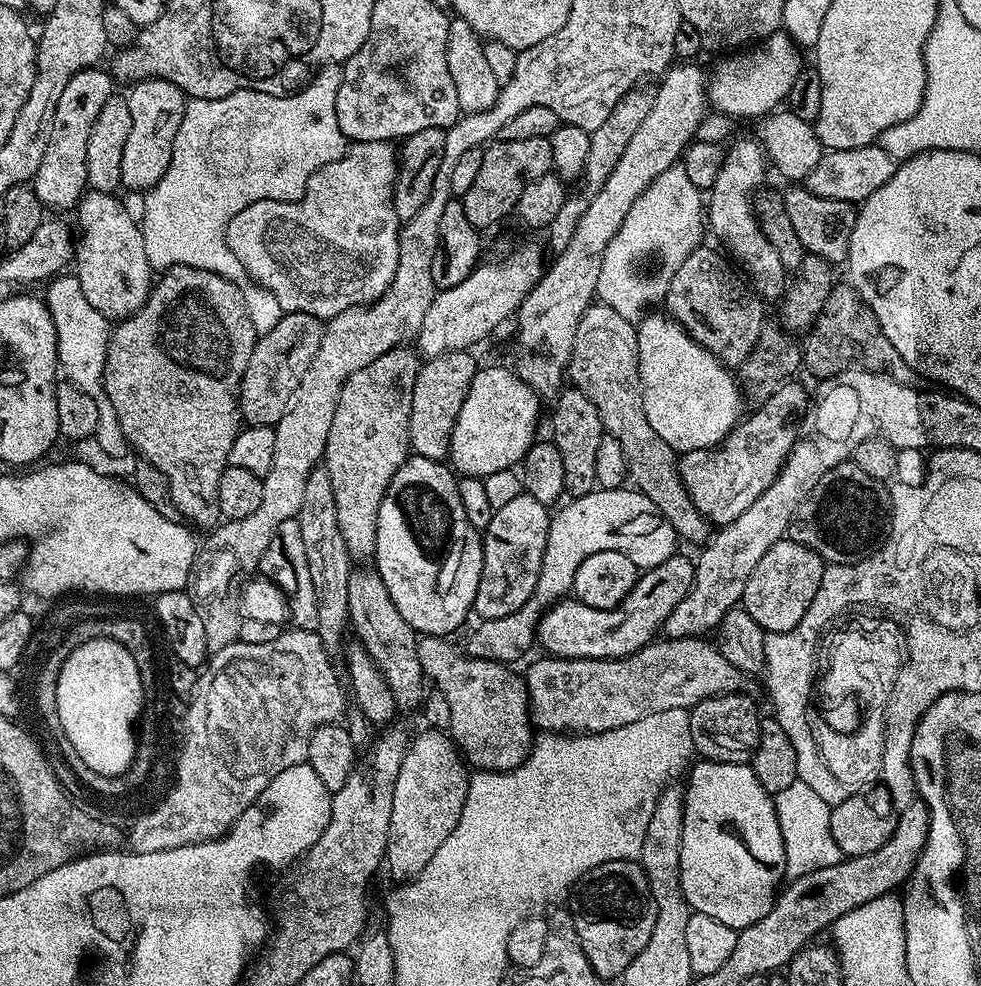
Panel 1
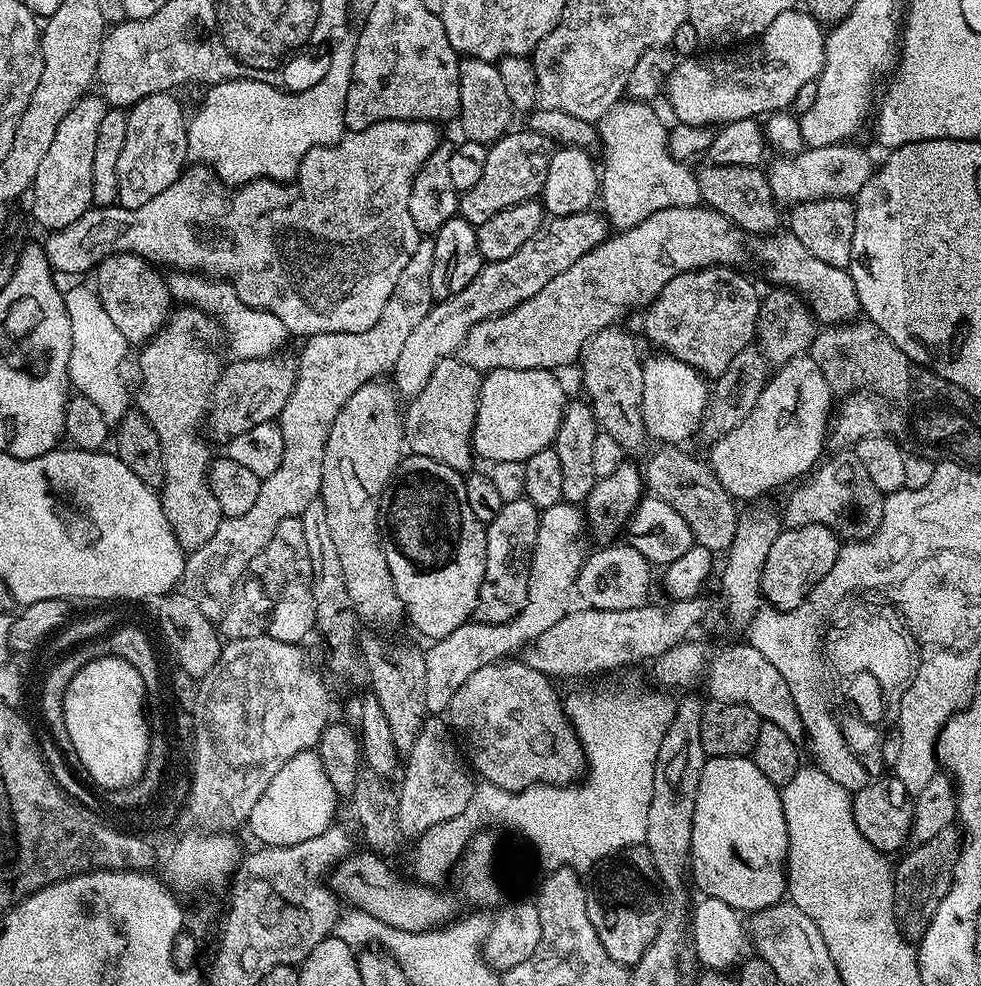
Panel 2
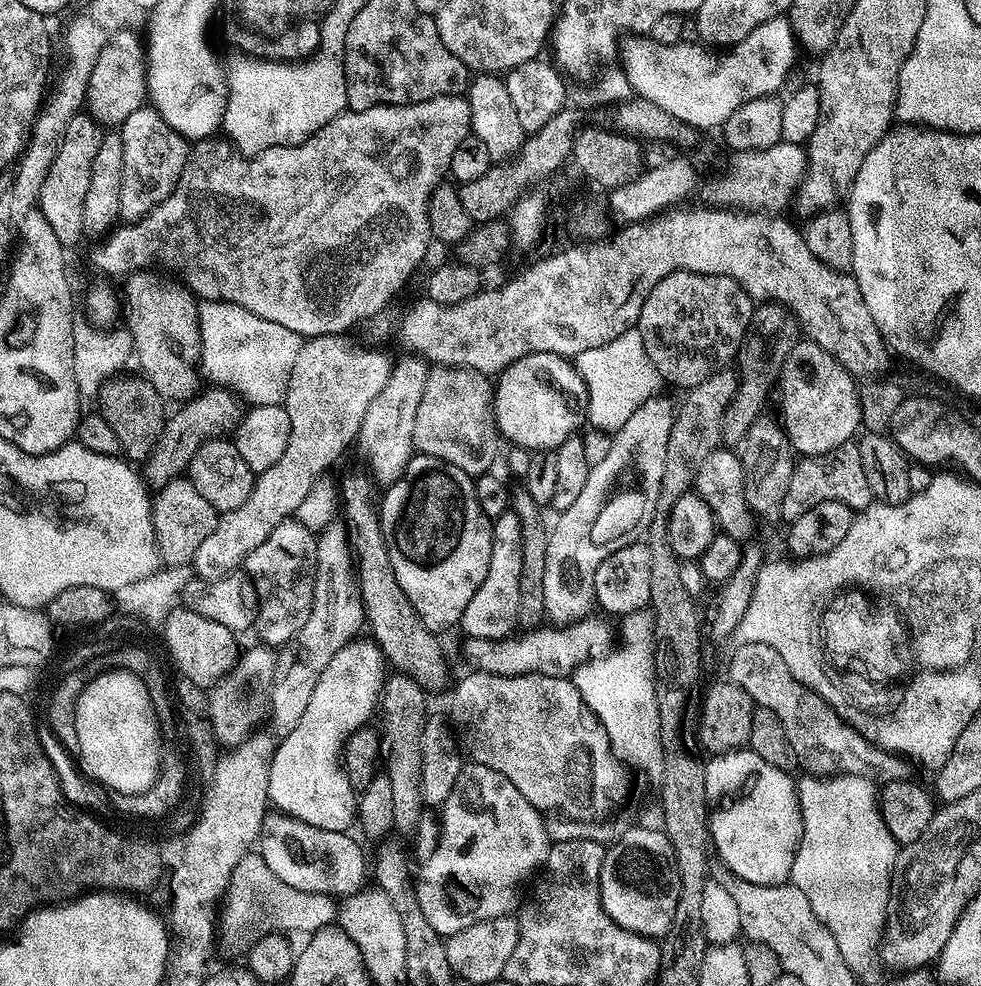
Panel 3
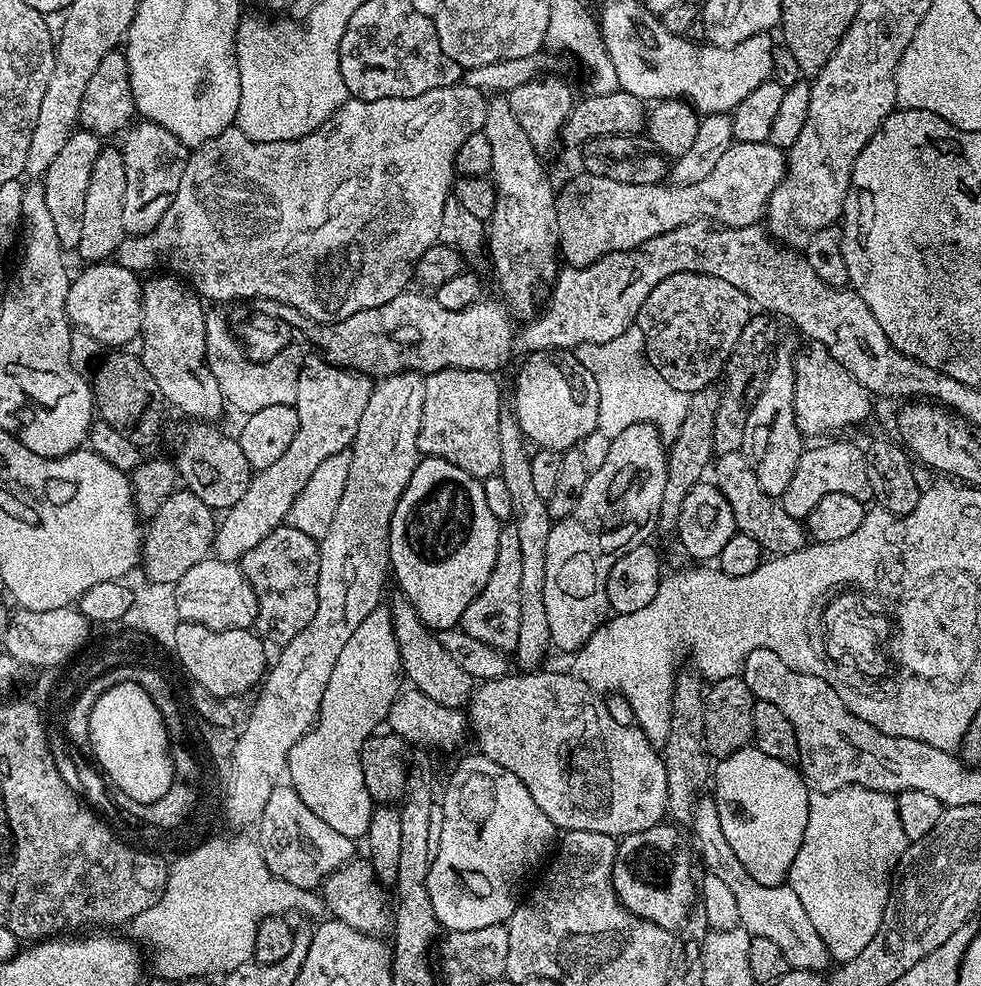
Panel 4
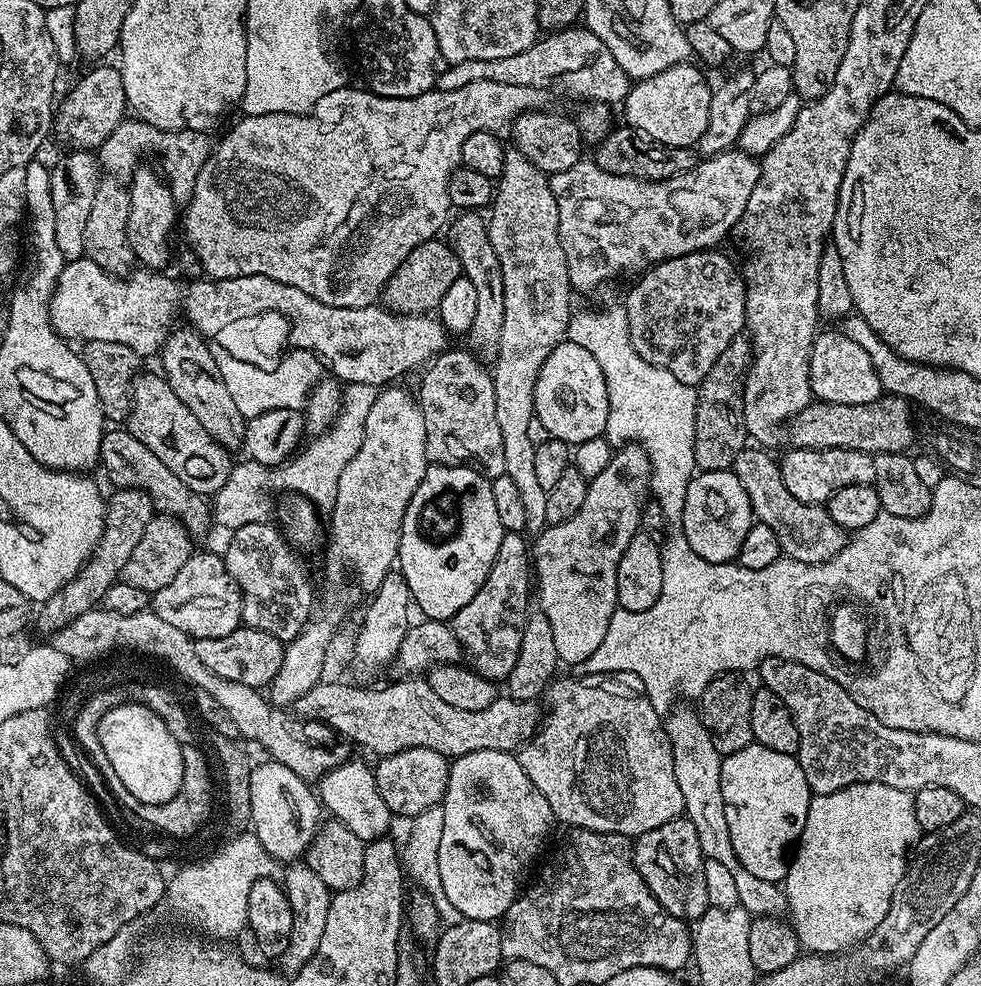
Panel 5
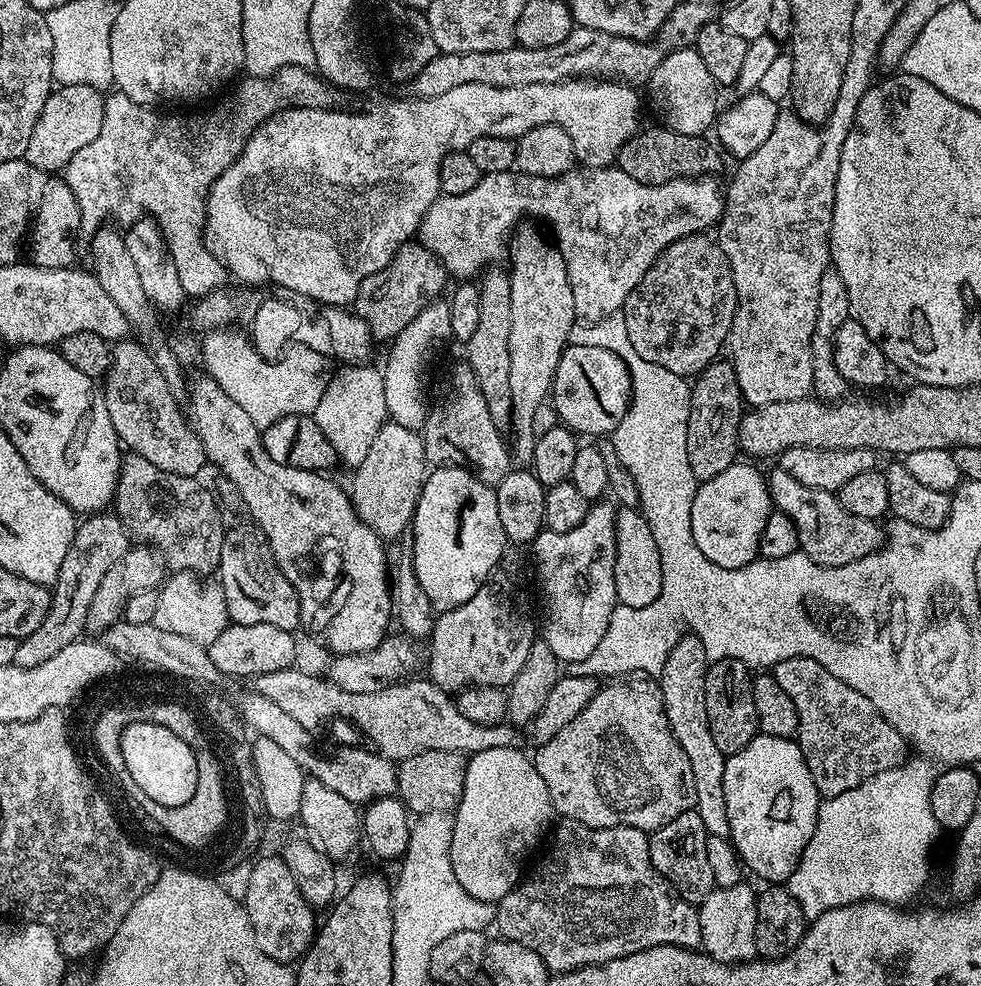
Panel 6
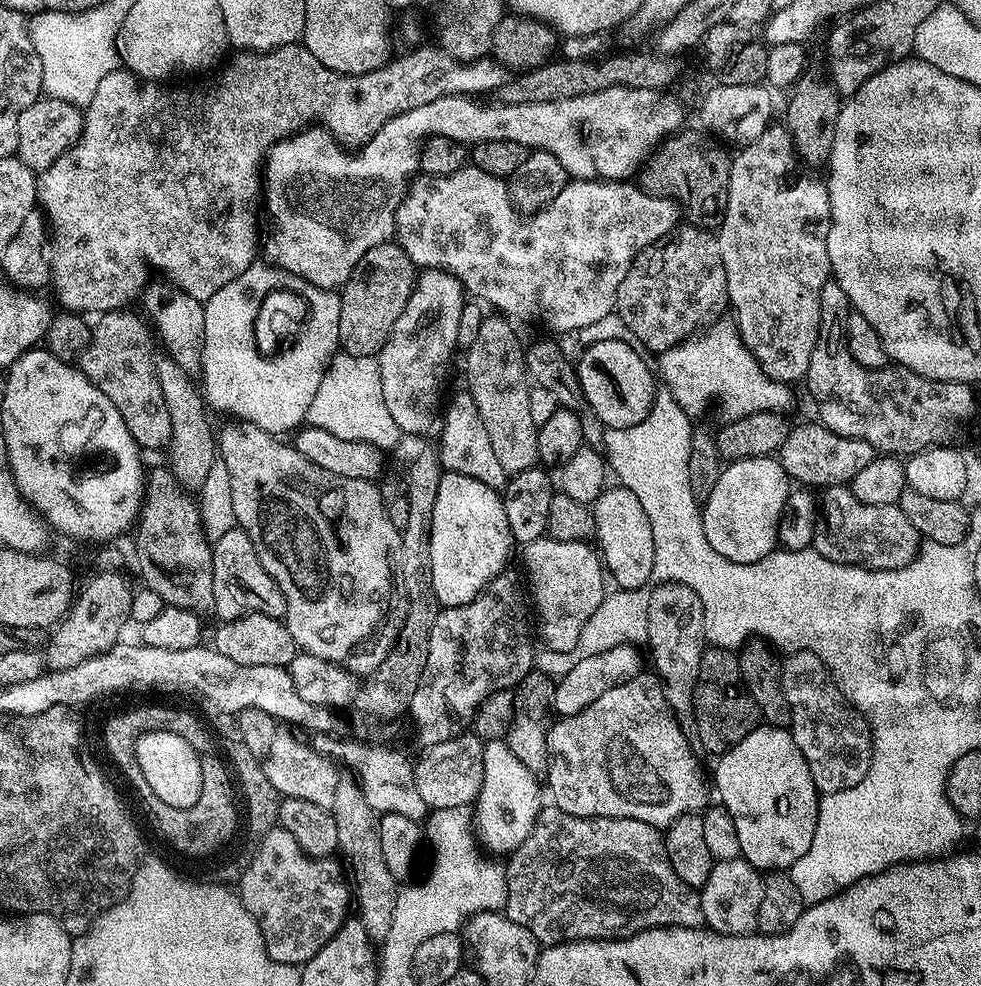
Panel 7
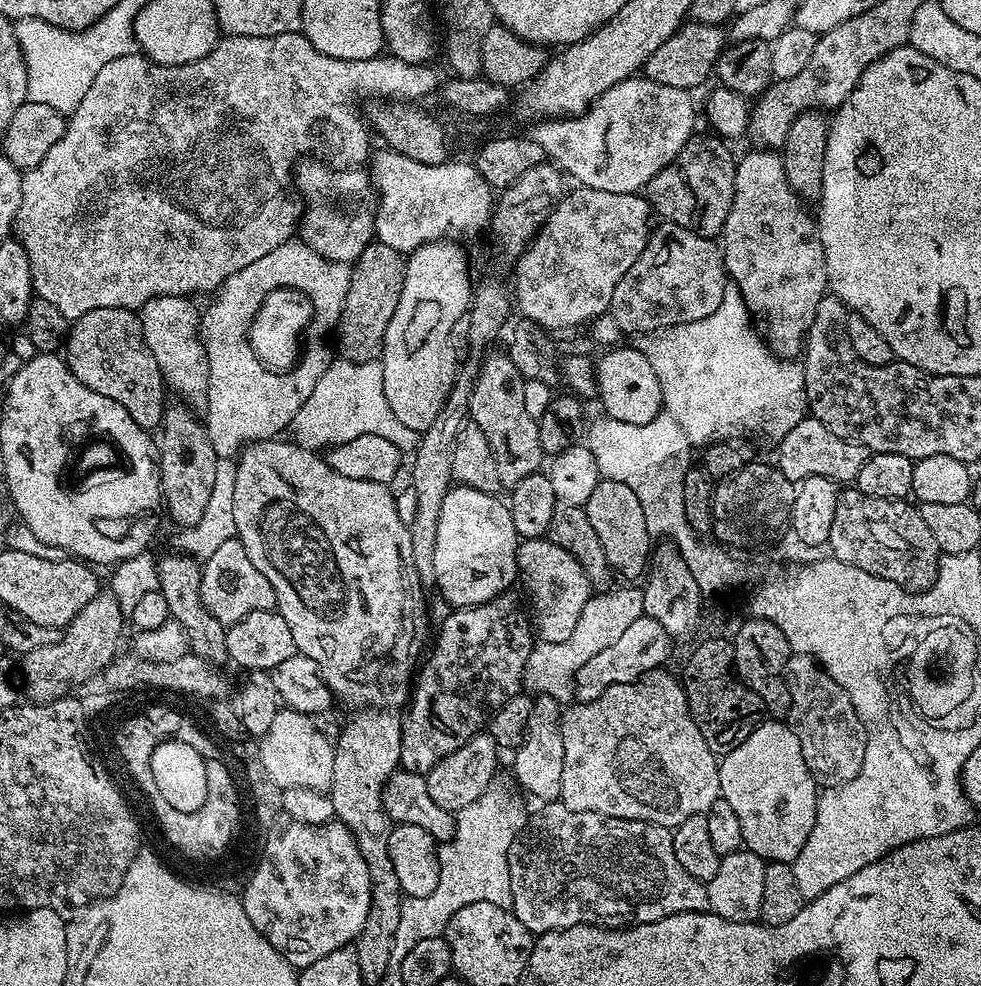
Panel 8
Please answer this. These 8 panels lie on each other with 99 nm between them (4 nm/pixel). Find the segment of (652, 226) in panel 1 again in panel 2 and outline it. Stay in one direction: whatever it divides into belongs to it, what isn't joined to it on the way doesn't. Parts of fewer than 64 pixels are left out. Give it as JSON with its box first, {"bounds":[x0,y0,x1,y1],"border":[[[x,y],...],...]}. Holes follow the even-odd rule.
{"bounds":[595,102,702,230],"border":[[[642,102],[639,103],[639,114],[636,116],[611,117],[606,114],[595,123],[597,137],[601,145],[605,146],[604,164],[602,160],[600,166],[600,200],[602,204],[604,202],[603,211],[609,223],[618,230],[633,228],[658,210],[697,207],[702,200],[697,173],[694,170],[692,172],[683,161],[676,161],[668,152],[669,129],[652,107]]]}

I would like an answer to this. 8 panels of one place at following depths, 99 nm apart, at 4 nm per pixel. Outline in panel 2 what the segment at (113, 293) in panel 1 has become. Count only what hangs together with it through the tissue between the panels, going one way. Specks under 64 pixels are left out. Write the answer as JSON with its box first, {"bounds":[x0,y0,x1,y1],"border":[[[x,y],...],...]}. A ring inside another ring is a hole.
{"bounds":[94,252,174,346],"border":[[[120,252],[116,256],[108,256],[99,268],[95,269],[94,287],[102,306],[106,306],[106,314],[114,321],[114,326],[126,338],[129,345],[140,346],[152,339],[160,331],[168,313],[173,311],[174,297],[168,293],[167,279],[155,264],[135,256],[129,252]]]}

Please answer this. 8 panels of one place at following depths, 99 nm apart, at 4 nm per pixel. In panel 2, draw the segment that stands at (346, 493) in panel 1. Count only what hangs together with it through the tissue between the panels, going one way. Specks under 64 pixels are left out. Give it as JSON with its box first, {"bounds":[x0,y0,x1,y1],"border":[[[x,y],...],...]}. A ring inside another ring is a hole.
{"bounds":[318,379,406,630],"border":[[[387,379],[371,380],[354,392],[350,402],[342,406],[334,426],[330,428],[330,438],[326,438],[326,454],[322,458],[322,486],[318,499],[326,506],[326,523],[330,529],[330,539],[338,553],[342,565],[342,578],[346,578],[346,591],[350,594],[350,602],[354,605],[356,615],[376,630],[392,630],[405,623],[402,598],[398,598],[398,590],[394,590],[394,578],[390,574],[390,566],[386,562],[384,537],[380,506],[396,469],[406,452],[404,439],[404,418],[402,415],[401,397],[395,387]]]}

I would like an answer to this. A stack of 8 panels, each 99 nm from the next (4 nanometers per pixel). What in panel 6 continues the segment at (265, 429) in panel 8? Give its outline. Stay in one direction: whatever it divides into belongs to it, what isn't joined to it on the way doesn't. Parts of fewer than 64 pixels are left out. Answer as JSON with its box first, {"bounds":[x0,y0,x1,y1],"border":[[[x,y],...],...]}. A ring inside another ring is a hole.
{"bounds":[200,326,330,430],"border":[[[223,326],[203,333],[204,345],[200,348],[201,354],[204,355],[203,371],[212,376],[214,382],[218,382],[218,386],[222,386],[222,390],[226,390],[226,394],[230,394],[230,398],[234,398],[234,402],[238,402],[238,406],[242,406],[242,410],[246,410],[246,414],[250,414],[250,418],[255,422],[257,428],[261,430],[269,428],[274,422],[278,422],[278,418],[307,416],[315,413],[318,402],[322,402],[322,394],[330,379],[327,355],[324,357],[316,346],[309,346],[295,350],[294,354],[287,356],[285,363],[269,366],[261,359],[253,358],[253,351],[242,343],[243,331],[231,332],[231,330],[231,327]]]}

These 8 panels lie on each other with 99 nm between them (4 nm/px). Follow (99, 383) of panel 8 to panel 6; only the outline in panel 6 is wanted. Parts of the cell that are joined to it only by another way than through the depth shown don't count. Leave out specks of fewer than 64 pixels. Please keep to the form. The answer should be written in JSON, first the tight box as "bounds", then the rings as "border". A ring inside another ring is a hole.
{"bounds":[102,338,206,477],"border":[[[125,338],[112,348],[112,364],[108,368],[107,376],[103,377],[102,391],[106,410],[110,410],[110,422],[114,422],[116,436],[128,452],[146,458],[146,462],[154,462],[158,470],[166,470],[170,474],[195,477],[201,475],[200,471],[206,468],[202,442],[198,438],[196,429],[191,427],[186,419],[181,401],[174,398],[170,386],[166,386],[166,378],[162,378],[162,370],[154,366],[154,358],[141,346],[139,339]]]}

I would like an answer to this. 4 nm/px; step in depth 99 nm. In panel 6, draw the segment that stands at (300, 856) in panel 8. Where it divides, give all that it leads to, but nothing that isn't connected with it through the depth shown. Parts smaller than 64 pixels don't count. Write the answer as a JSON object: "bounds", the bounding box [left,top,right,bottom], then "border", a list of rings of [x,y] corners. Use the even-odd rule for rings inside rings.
{"bounds":[246,855,318,965],"border":[[[279,855],[264,856],[253,866],[252,873],[247,873],[246,879],[249,882],[247,887],[249,911],[252,912],[252,921],[256,925],[256,935],[259,937],[260,946],[270,953],[270,958],[274,958],[279,964],[291,965],[299,961],[316,939],[318,916],[312,905],[306,902],[306,898],[298,890],[296,880],[290,874],[286,862]]]}

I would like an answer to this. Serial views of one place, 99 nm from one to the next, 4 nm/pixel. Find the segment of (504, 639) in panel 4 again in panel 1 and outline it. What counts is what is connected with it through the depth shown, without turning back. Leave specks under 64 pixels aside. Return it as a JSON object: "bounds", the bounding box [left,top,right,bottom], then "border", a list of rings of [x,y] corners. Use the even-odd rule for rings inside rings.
{"bounds":[472,494,550,621],"border":[[[527,494],[512,496],[497,507],[490,518],[490,526],[483,529],[484,561],[478,594],[472,607],[481,621],[514,614],[532,598],[546,551],[550,519],[549,505]]]}

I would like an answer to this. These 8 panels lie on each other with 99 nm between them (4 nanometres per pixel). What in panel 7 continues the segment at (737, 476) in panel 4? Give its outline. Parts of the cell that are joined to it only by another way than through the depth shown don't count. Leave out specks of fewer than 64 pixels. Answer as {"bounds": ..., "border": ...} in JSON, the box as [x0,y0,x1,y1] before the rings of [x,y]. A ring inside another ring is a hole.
{"bounds":[814,484,922,570],"border":[[[842,484],[823,489],[818,504],[822,509],[822,522],[816,526],[814,547],[822,558],[830,558],[835,564],[882,570],[901,568],[911,562],[922,543],[922,537],[910,526],[910,518],[902,514],[899,504],[866,506],[854,498],[851,487]]]}

